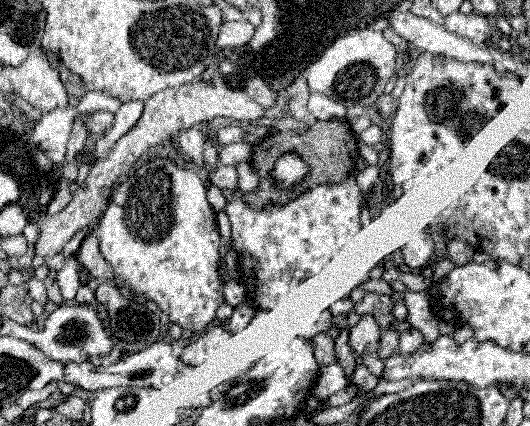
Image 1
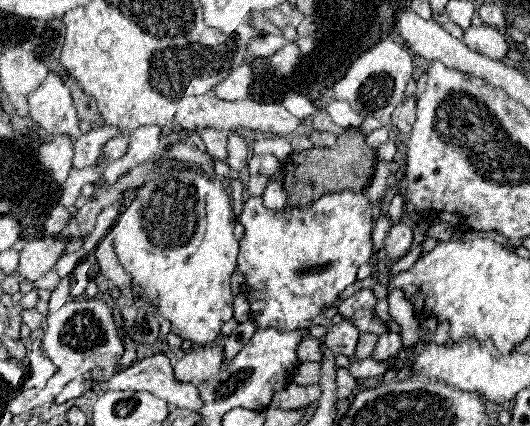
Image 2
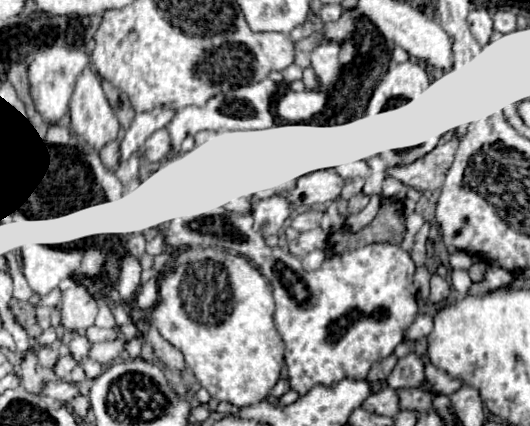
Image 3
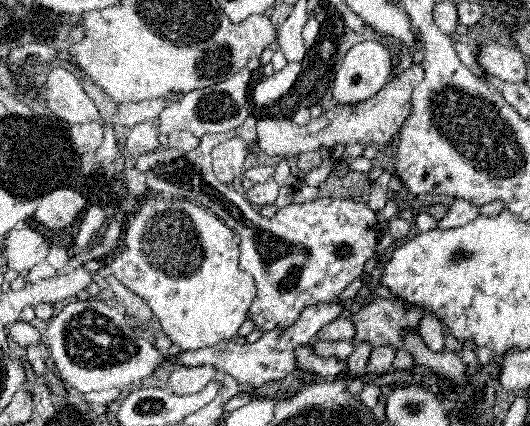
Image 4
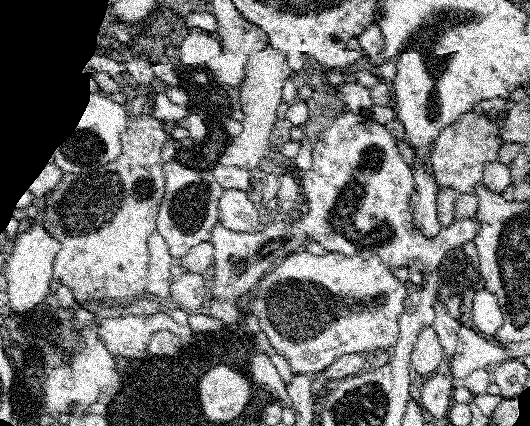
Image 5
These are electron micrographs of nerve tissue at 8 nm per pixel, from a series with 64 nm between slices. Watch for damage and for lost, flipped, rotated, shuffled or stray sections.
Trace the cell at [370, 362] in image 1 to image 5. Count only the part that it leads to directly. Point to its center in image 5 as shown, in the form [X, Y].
[447, 199]

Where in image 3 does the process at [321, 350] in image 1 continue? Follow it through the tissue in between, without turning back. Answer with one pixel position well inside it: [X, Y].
[363, 419]

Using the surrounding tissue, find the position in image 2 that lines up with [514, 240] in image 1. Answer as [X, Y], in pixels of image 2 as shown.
[499, 227]

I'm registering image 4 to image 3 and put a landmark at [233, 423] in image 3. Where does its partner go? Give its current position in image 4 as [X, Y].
[196, 367]

